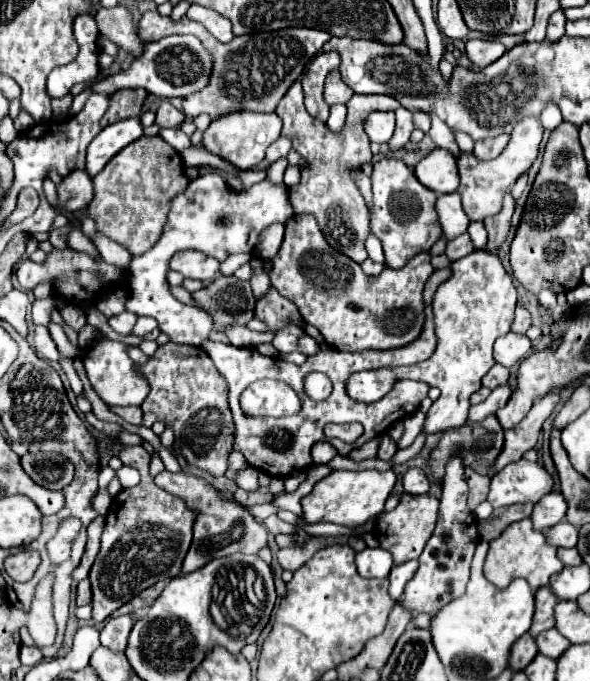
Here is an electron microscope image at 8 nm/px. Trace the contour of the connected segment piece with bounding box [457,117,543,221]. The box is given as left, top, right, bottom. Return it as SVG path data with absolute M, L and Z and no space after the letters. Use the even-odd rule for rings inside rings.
M525 117L519 121L511 133L511 139L505 147L505 151L493 159L493 161L477 161L473 153L459 153L457 157L457 169L459 169L459 189L457 193L463 199L463 209L471 217L471 221L483 221L485 217L497 215L503 205L505 193L511 189L511 185L529 171L533 161L539 155L539 143L543 137L543 127L537 117Z

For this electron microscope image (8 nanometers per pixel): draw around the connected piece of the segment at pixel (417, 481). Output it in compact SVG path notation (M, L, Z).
M409 467L407 473L403 475L403 487L405 487L405 493L425 495L425 493L429 493L431 483L421 467Z

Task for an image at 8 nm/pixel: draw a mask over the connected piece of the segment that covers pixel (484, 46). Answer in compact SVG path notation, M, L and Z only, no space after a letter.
M469 39L465 43L465 55L477 65L477 67L487 67L493 61L497 61L505 53L505 47L499 41L493 39Z

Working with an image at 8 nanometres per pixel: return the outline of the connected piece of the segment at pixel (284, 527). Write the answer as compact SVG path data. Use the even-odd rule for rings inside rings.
M275 515L263 519L263 525L265 525L273 535L279 535L279 533L295 533L295 527L293 527L291 523L287 523L287 521L283 521L283 519L275 517Z

